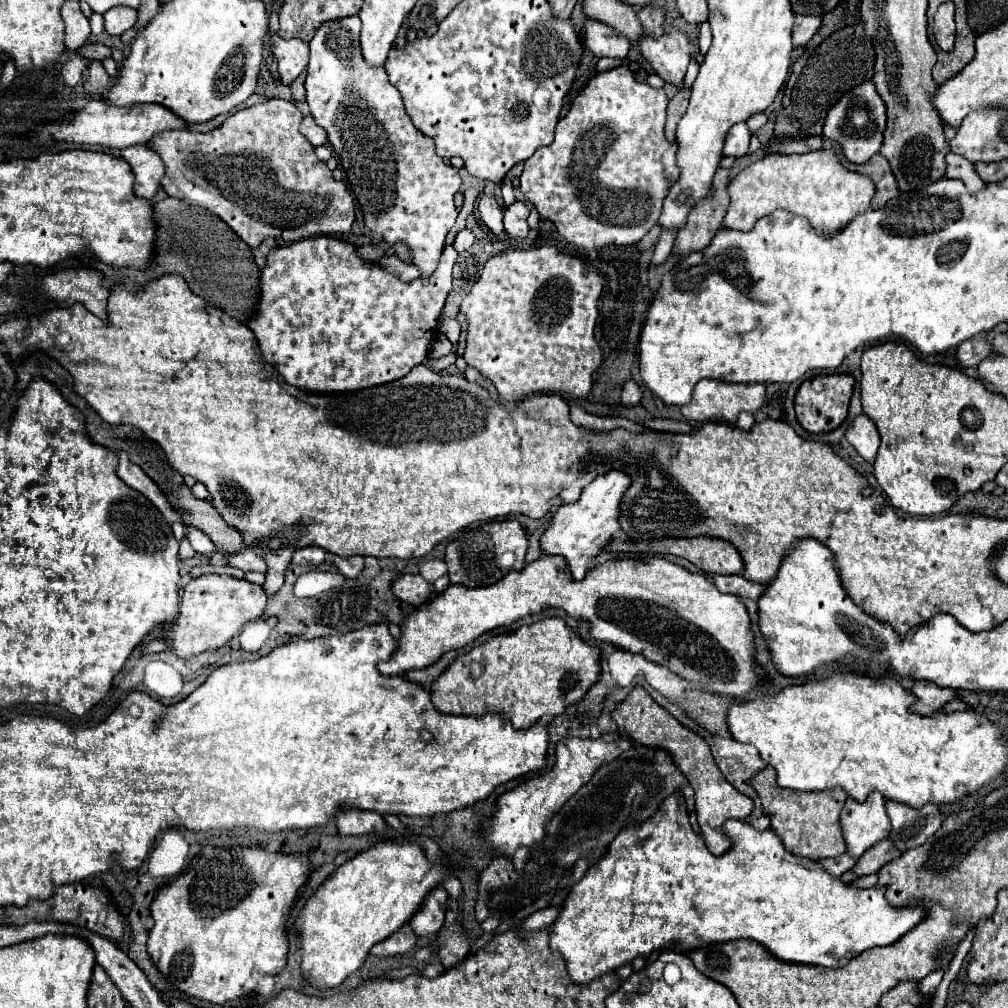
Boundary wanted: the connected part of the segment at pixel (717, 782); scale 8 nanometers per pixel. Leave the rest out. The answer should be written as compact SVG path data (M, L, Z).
M635 686L633 692L627 696L627 700L623 704L619 704L611 716L617 722L619 730L623 730L629 738L633 738L635 742L649 746L649 748L661 748L671 756L673 764L685 774L685 778L689 780L689 784L695 792L695 812L697 812L697 820L701 826L701 834L707 842L707 848L715 856L721 856L723 852L727 852L731 848L731 840L723 832L723 822L729 818L745 820L753 810L753 800L749 796L737 792L723 778L721 770L717 768L717 764L711 756L709 744L699 734L683 728L667 710L663 710L645 692L643 686Z

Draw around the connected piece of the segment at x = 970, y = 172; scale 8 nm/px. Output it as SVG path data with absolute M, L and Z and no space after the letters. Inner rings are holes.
M947 154L947 178L959 178L965 182L965 186L969 190L981 190L985 188L985 182L979 180L977 172L975 172L975 166L969 164L967 158L959 156L959 154Z

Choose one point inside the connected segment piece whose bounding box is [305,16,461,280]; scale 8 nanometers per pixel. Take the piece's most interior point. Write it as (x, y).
(382, 152)

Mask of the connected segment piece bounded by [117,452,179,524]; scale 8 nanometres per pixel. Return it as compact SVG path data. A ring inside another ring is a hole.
M117 452L119 456L119 464L117 464L117 476L127 484L131 486L133 490L141 492L143 496L147 496L147 500L159 508L159 512L163 514L163 518L173 524L175 520L179 520L179 514L171 508L171 504L167 504L167 498L163 498L163 492L159 490L159 486L137 466L129 460L127 452Z

